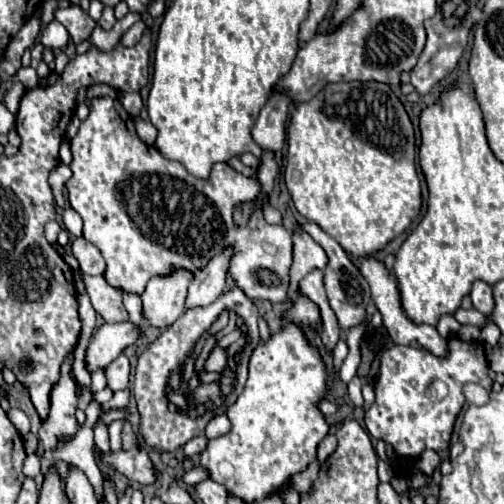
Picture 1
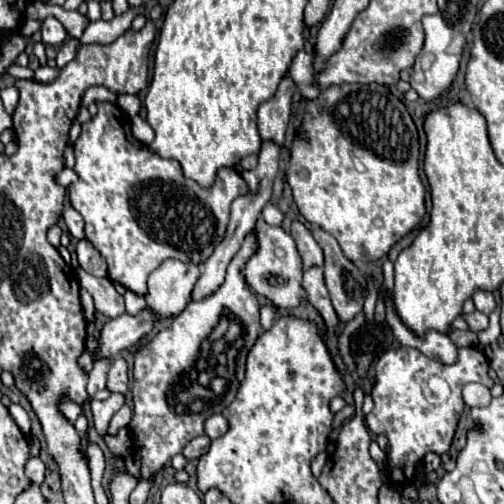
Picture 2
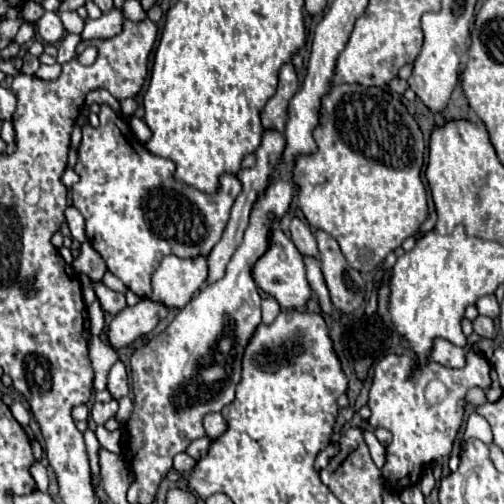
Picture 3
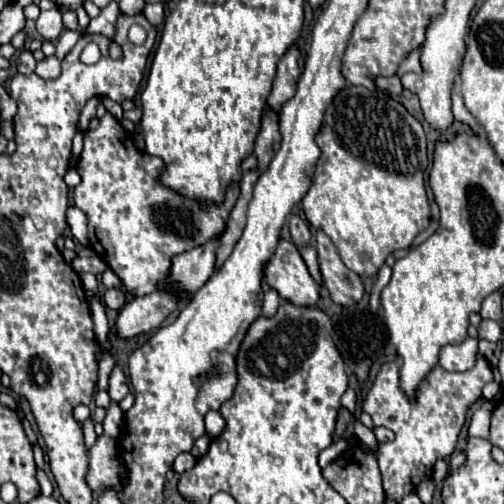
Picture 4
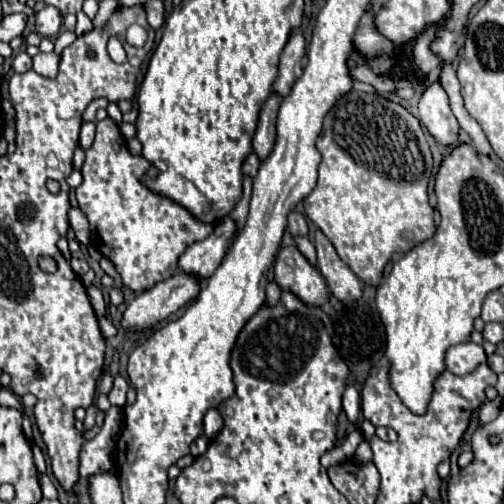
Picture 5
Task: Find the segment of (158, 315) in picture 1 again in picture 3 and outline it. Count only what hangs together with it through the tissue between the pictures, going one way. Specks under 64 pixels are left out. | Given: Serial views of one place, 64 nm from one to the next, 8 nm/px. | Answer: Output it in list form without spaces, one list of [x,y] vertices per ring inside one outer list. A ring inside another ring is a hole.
[[[166,256],[160,262],[160,268],[152,274],[150,300],[160,300],[160,304],[168,304],[168,310],[180,310],[202,288],[206,276],[206,258],[198,256],[192,260]]]

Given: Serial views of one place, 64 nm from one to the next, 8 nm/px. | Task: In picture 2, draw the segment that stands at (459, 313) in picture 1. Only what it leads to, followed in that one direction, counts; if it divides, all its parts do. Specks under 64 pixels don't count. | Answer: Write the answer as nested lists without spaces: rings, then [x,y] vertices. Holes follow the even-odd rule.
[[[474,310],[472,314],[462,314],[462,318],[464,318],[464,320],[468,322],[468,326],[470,326],[472,330],[476,330],[476,332],[488,328],[488,316],[482,314],[482,312],[478,312],[478,310]]]

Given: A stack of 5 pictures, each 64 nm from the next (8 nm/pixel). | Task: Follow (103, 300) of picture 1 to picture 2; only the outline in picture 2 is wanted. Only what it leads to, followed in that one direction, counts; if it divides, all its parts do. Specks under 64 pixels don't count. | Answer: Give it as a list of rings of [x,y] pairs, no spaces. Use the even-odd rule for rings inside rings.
[[[78,268],[76,278],[80,287],[88,290],[93,297],[96,312],[108,318],[116,318],[125,313],[124,298],[107,277],[97,278]]]

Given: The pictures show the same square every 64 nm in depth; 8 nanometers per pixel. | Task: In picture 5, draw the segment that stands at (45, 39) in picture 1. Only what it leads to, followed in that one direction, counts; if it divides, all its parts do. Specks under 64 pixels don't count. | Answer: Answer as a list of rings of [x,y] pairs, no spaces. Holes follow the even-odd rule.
[[[46,6],[36,14],[36,32],[44,38],[56,38],[62,28],[62,14],[56,12],[56,8]]]

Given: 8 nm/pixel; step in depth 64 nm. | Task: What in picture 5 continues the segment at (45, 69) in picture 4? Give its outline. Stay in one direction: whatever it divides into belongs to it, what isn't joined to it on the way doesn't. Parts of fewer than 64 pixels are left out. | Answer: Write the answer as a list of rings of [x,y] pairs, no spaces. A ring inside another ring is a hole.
[[[50,52],[50,54],[38,54],[32,58],[34,60],[34,72],[38,72],[40,76],[46,76],[46,78],[56,78],[56,72],[58,72],[58,64],[60,64],[60,56]]]

